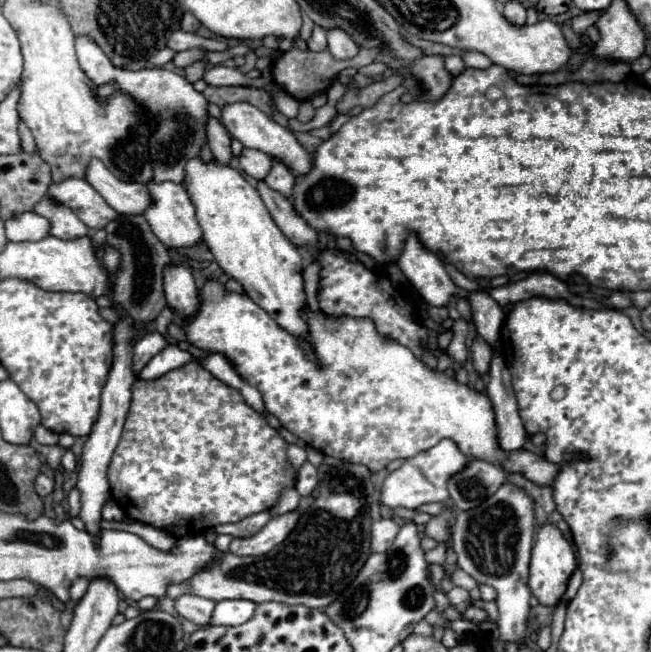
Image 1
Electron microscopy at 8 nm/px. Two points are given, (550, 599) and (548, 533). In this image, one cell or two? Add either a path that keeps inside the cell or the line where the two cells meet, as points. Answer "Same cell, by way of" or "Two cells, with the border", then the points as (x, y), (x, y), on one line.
Same cell, by way of (552, 567)

